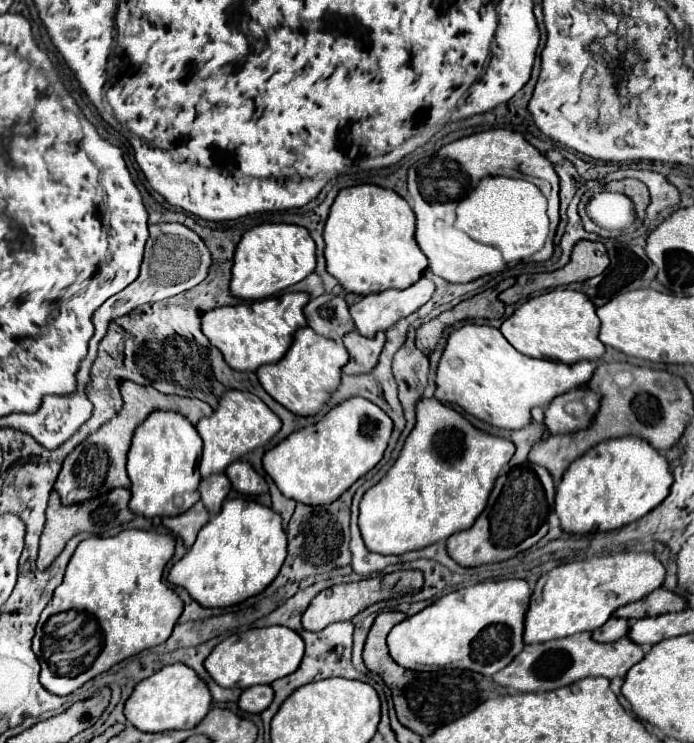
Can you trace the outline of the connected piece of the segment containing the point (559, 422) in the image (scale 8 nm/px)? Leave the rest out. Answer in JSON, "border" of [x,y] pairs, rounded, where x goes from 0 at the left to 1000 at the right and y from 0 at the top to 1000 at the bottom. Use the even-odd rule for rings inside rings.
{"border":[[[846,520],[803,533],[785,552],[785,571],[794,584],[817,584],[846,576],[863,552],[866,530]]]}

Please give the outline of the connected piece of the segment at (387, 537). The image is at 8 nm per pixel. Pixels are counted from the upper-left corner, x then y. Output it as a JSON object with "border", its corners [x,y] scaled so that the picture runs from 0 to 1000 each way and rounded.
{"border":[[[627,536],[607,538],[601,571],[575,616],[520,673],[517,711],[526,732],[543,746],[575,748],[673,713],[702,681],[710,651],[739,611],[739,595],[687,579]]]}

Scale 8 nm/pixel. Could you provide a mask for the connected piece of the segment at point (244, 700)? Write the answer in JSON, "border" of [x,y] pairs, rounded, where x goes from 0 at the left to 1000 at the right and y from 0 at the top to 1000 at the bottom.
{"border":[[[365,923],[344,937],[344,953],[359,961],[376,961],[393,942],[390,923]]]}

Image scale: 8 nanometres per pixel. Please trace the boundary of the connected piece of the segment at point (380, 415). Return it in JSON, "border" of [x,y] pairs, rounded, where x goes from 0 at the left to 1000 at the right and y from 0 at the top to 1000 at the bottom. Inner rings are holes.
{"border":[[[512,533],[483,546],[460,571],[428,579],[385,606],[379,633],[393,643],[408,668],[437,678],[474,678],[552,616],[563,579],[563,563],[543,544]]]}

